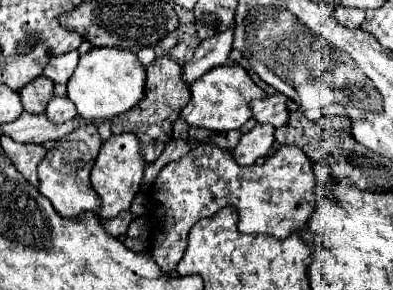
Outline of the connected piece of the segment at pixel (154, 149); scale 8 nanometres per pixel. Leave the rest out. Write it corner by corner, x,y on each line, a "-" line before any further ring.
169,56
155,58
153,64
147,66
145,86
147,86
147,96
143,98
143,102
139,102
139,106
135,106
135,110
129,110
127,114
119,114
119,118
113,118
111,132
113,134
123,134
123,132
137,134
137,138
141,142
143,160
145,160
145,164
151,164
159,158
165,144
171,140
173,122
179,116
181,108
189,102
191,94
189,94
189,86
181,80
181,64
177,64

